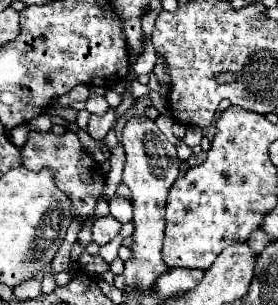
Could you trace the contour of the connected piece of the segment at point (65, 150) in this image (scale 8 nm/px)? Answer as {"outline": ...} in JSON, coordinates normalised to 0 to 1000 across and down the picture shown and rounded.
{"outline":[[[241,430],[227,443],[198,443],[198,436],[104,436],[104,462],[97,475],[76,489],[76,515],[83,515],[83,541],[112,561],[147,561],[147,554],[183,554],[191,580],[198,580],[198,607],[255,652],[255,705],[270,718],[284,718],[291,731],[306,731],[313,718],[335,718],[327,757],[335,757],[335,797],[349,803],[378,803],[392,797],[435,751],[435,731],[414,725],[399,705],[356,711],[342,692],[342,672],[363,646],[363,620],[378,607],[378,567],[363,554],[363,541],[349,528],[335,528],[335,515],[299,489],[299,475],[284,469],[277,443]]]}

